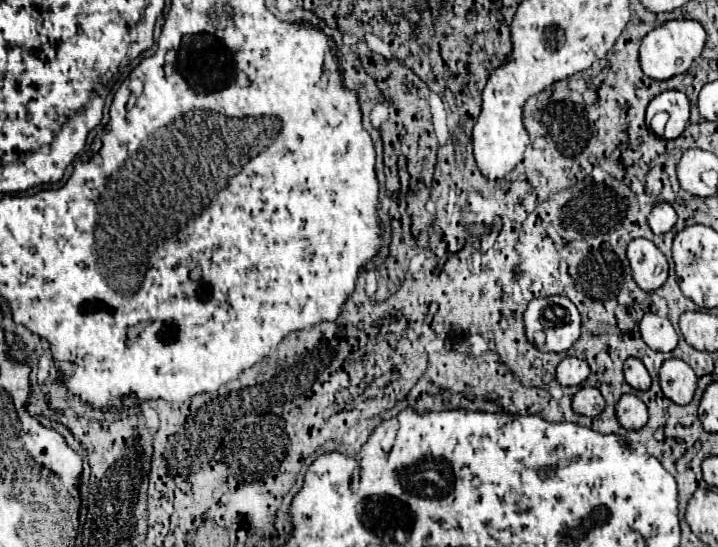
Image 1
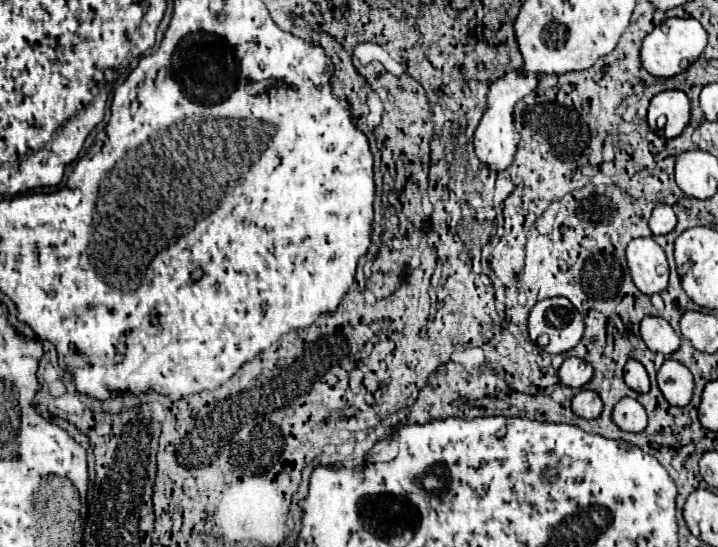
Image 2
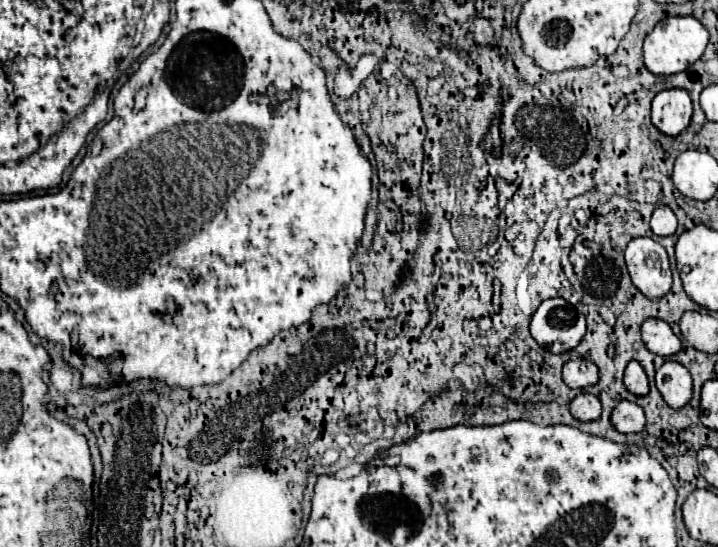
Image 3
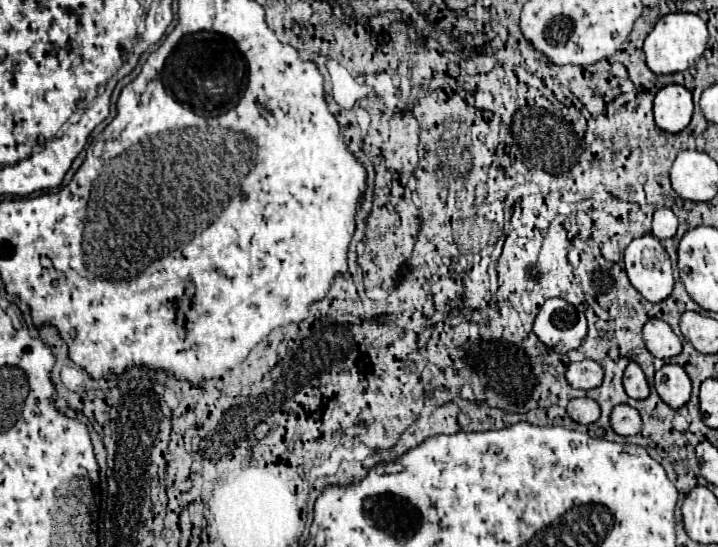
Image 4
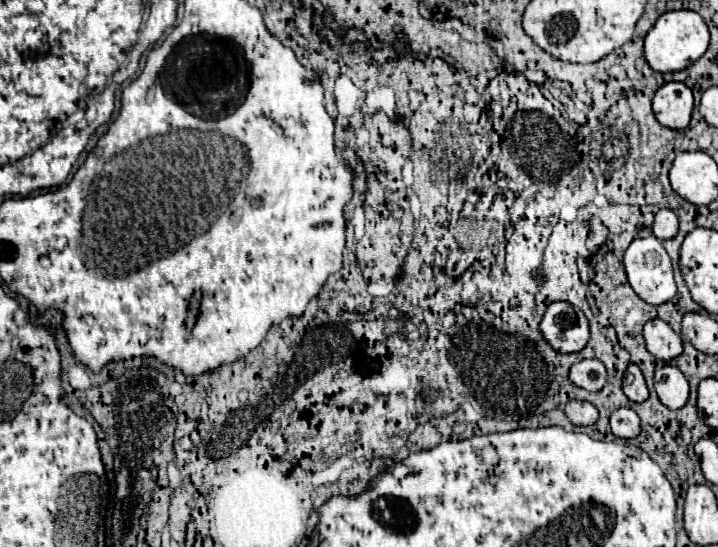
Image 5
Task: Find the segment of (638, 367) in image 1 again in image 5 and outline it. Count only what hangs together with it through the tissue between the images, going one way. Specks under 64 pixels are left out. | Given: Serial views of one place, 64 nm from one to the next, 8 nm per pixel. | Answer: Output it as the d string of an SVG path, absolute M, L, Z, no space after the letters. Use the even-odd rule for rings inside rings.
M630 364L624 372L624 394L632 402L644 402L648 398L648 388L644 376L636 364Z

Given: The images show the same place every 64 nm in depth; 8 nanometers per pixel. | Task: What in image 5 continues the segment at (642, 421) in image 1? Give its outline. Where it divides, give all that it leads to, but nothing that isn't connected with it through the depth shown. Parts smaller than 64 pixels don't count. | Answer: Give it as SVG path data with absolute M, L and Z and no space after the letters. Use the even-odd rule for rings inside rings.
M620 408L610 416L610 428L616 438L636 438L640 434L638 414L630 408Z

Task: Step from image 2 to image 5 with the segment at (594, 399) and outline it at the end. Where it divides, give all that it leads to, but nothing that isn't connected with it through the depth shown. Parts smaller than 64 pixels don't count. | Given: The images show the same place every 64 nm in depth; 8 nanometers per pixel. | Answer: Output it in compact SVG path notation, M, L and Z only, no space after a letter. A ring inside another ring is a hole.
M570 400L564 408L568 420L576 426L590 426L598 420L598 410L590 402L580 402L580 400Z

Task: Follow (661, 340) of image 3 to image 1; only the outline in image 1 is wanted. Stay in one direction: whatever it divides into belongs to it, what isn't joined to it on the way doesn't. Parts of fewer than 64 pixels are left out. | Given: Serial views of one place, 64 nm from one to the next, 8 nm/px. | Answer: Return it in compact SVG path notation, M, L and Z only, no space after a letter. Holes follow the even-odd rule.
M644 314L640 320L640 334L642 340L656 352L672 352L672 348L678 344L678 334L672 328L670 320L658 314Z

